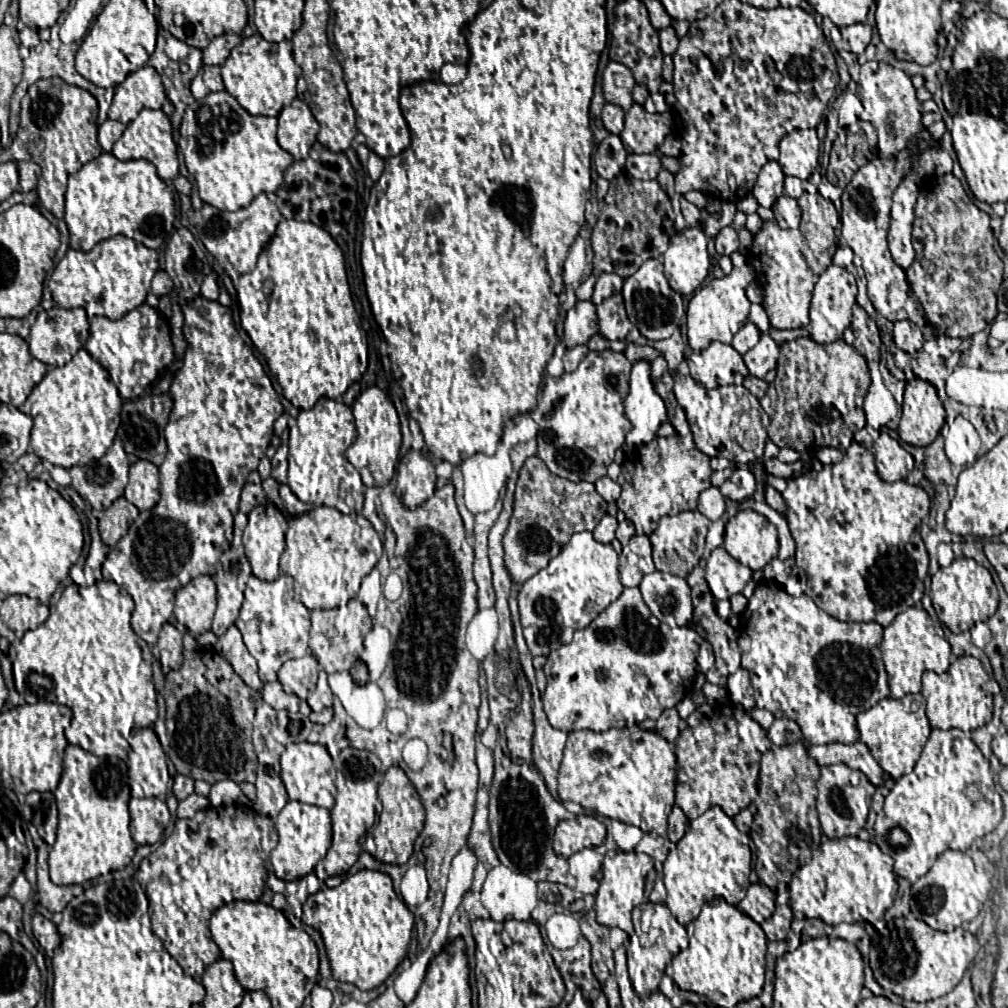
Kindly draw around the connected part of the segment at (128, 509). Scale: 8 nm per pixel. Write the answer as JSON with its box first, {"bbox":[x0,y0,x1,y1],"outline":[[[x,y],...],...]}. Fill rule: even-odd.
{"bbox":[99,496,140,548],"outline":[[[124,496],[115,500],[99,518],[99,532],[101,540],[113,548],[123,534],[127,534],[131,522],[136,520],[140,511],[130,502],[125,500]]]}

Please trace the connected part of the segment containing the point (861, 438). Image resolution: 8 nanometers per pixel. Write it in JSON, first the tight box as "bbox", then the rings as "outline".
{"bbox":[853,426,880,448],"outline":[[[865,426],[863,429],[857,431],[854,434],[853,439],[857,443],[862,444],[867,448],[871,448],[879,435],[880,431],[875,431],[870,426]]]}

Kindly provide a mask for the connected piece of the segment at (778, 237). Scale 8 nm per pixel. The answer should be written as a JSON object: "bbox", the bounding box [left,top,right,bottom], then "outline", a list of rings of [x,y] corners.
{"bbox":[749,220,817,330],"outline":[[[775,220],[763,222],[761,230],[753,238],[753,246],[749,252],[749,264],[755,268],[757,278],[763,286],[765,302],[763,308],[769,314],[769,322],[779,330],[807,328],[809,326],[809,304],[813,286],[817,282],[817,274],[807,266],[805,256],[799,250],[799,242],[803,234],[799,230],[781,230]]]}

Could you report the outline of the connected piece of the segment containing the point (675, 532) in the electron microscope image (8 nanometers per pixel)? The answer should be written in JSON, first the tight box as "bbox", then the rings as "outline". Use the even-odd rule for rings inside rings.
{"bbox":[649,510,711,578],"outline":[[[697,510],[661,518],[657,530],[649,536],[651,544],[653,544],[655,568],[659,572],[669,572],[669,574],[685,578],[699,564],[699,560],[705,552],[705,534],[707,534],[709,524],[711,524],[711,520],[707,516],[703,516],[701,512],[697,512]]]}

